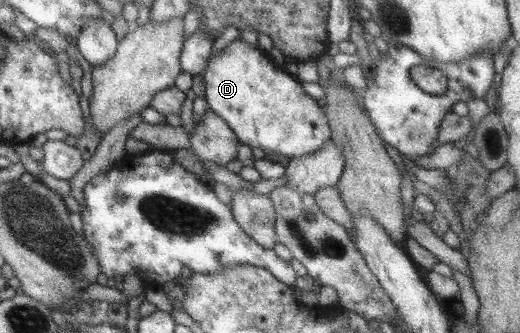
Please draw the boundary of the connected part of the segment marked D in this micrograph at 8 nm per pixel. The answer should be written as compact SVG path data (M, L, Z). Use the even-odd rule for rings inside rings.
M241 39L233 41L228 49L215 53L202 72L205 81L206 97L210 109L219 115L234 131L241 143L252 150L260 148L265 153L278 153L294 159L312 152L320 151L332 138L329 119L325 109L316 99L304 92L302 82L290 74L285 66L280 66L266 56L263 50L244 43Z

